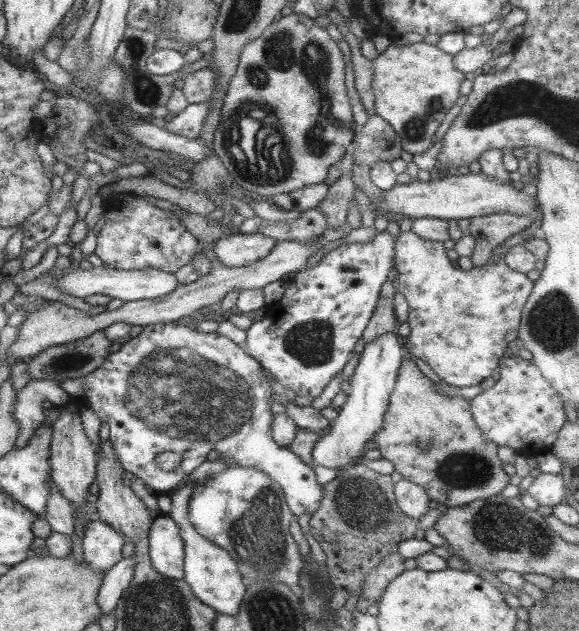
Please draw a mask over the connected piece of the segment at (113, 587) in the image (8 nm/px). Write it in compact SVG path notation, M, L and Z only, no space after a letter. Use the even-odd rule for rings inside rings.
M132 555L122 558L109 570L106 570L96 598L100 614L108 614L111 610L114 610L123 590L131 580L135 563L136 558Z

